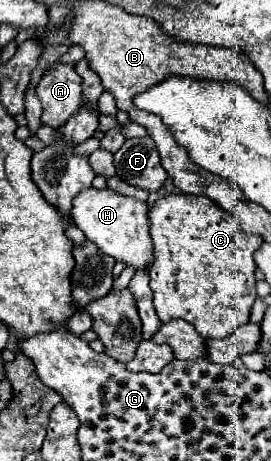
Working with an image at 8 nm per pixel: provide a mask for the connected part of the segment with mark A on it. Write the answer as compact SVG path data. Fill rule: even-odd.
M58 63L48 69L36 87L36 95L44 109L42 123L64 125L82 105L82 77L74 71L74 63Z

